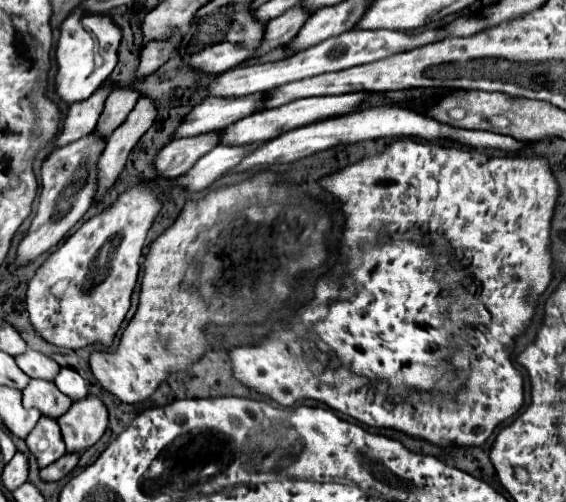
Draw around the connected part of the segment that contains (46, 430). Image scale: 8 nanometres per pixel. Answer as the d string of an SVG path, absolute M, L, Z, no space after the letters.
M40 417L32 433L26 437L26 443L28 443L28 449L36 455L40 467L54 463L66 453L66 445L60 435L60 427L56 419Z

